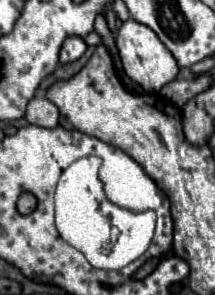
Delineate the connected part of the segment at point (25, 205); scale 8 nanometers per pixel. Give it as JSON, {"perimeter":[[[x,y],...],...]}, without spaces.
{"perimeter":[[[23,193],[17,202],[17,209],[21,214],[24,214],[26,210],[32,212],[36,206],[37,200],[31,193]]]}

